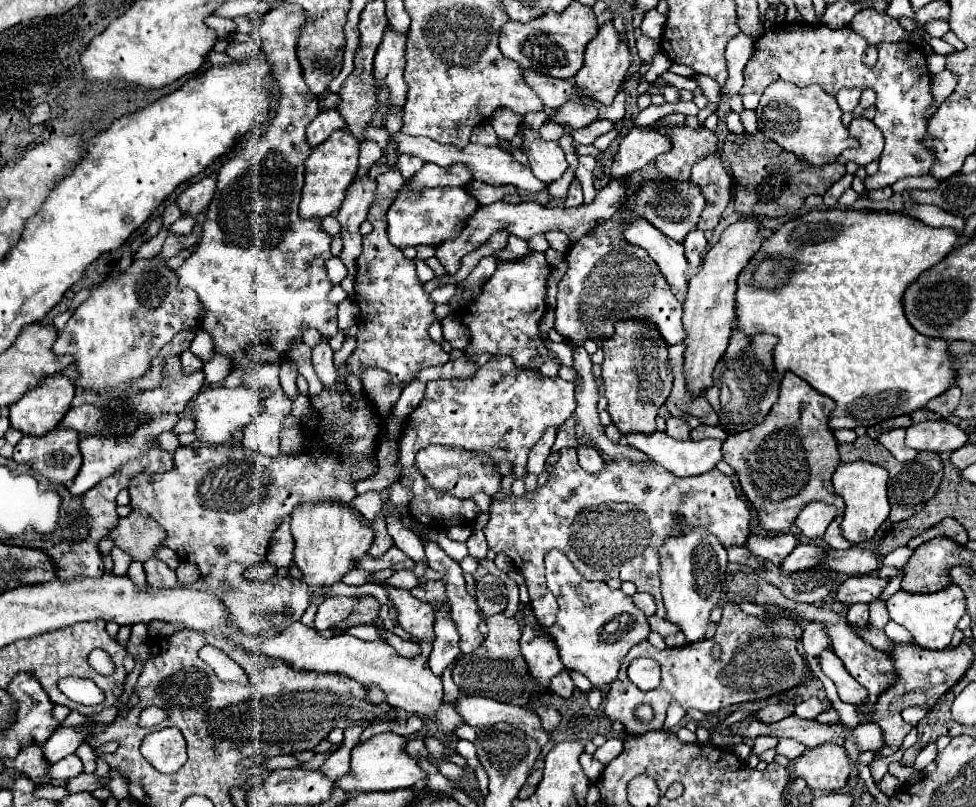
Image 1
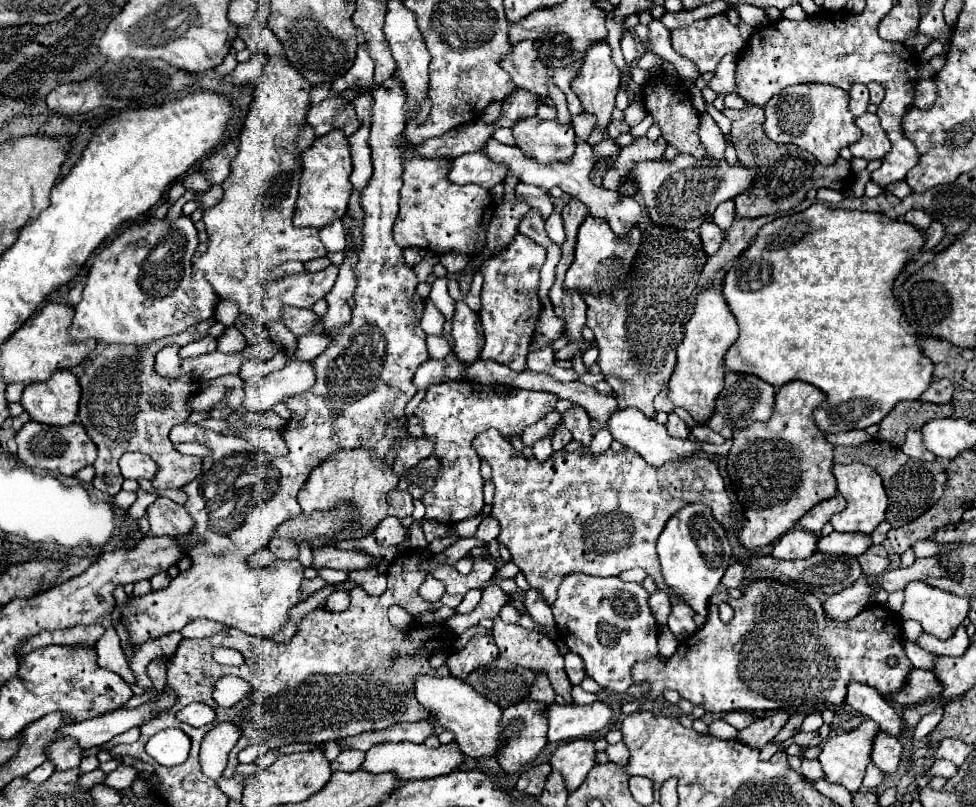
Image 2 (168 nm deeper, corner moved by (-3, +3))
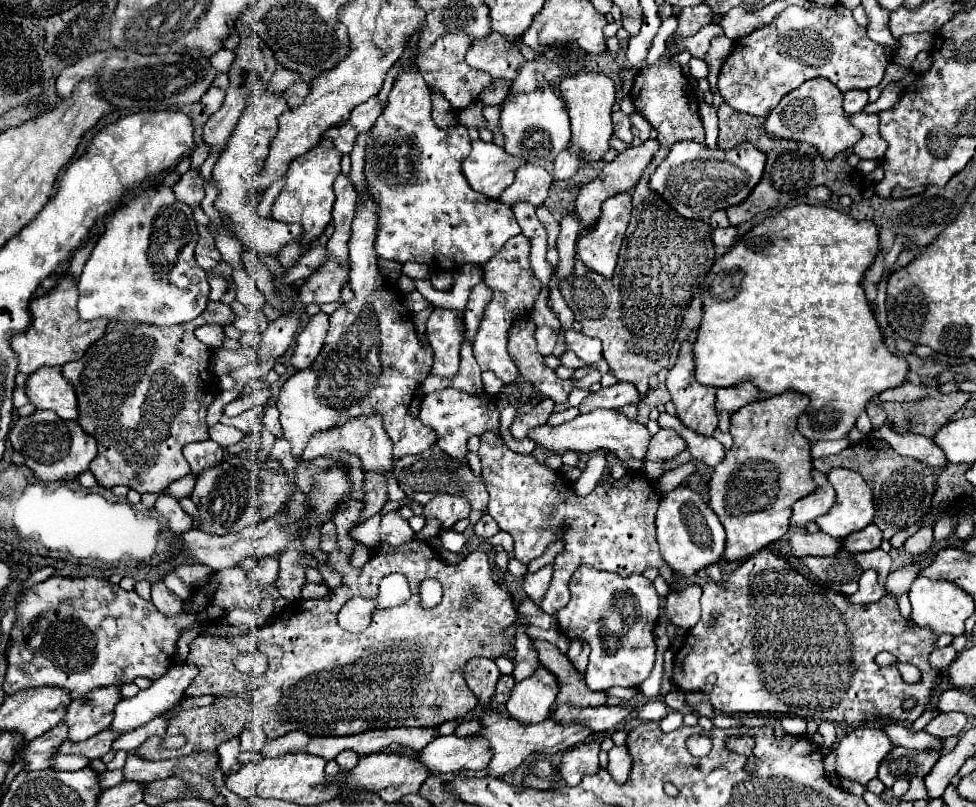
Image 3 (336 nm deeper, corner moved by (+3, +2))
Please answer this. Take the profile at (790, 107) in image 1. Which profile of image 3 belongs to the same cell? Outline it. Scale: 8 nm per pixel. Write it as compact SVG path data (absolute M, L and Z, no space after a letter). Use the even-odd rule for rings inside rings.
M821 77L807 81L789 95L785 95L765 119L765 129L771 135L783 139L811 143L825 159L831 159L845 149L851 149L861 137L859 129L849 123L849 115L843 111L843 93L829 79Z

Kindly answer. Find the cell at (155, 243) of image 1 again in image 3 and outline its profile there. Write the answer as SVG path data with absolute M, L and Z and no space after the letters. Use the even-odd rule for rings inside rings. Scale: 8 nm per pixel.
M189 169L173 187L179 201L183 201L191 207L199 205L205 196L203 177L199 169Z

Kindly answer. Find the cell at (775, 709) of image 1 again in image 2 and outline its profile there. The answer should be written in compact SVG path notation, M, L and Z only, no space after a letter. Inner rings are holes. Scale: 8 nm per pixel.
M729 712L729 714L723 714L723 720L735 726L737 730L741 730L741 728L747 728L751 722L755 722L757 718L751 712Z

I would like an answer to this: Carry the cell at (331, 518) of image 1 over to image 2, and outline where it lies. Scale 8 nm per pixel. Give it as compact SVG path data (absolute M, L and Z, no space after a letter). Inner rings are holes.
M343 450L337 452L337 456L327 458L323 464L319 464L309 480L305 482L305 486L299 492L299 504L303 508L305 514L313 514L313 512L323 512L323 510L331 510L331 508L345 508L351 510L351 522L347 526L343 526L341 530L337 530L333 536L317 536L317 540L309 540L307 544L317 550L317 548L325 548L335 544L337 540L341 540L347 534L359 532L359 530L369 530L373 532L377 528L377 524L387 516L387 492L393 490L399 482L399 476L393 474L393 470L383 462L383 460L375 460L375 456L369 456L367 450Z

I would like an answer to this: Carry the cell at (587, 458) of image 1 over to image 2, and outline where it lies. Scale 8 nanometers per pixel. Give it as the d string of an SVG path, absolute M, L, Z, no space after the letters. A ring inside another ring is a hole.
M577 406L577 408L571 408L569 412L563 414L563 422L565 426L571 430L573 434L573 440L581 442L581 444L589 444L593 440L593 434L591 434L591 420L587 416L587 412Z

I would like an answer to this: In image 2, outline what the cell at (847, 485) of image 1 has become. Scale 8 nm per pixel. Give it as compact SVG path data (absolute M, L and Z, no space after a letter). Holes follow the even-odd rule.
M835 464L833 476L837 478L839 494L847 500L847 506L843 512L839 512L837 516L831 518L831 526L837 532L871 534L885 520L885 510L889 504L881 476L877 476L875 470L871 470L869 466L863 466L863 464Z

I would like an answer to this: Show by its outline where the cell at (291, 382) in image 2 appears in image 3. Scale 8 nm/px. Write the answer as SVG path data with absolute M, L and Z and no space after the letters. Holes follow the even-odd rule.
M317 313L315 317L311 317L307 327L297 335L297 347L291 357L291 363L297 369L307 369L315 361L315 357L323 347L327 329L329 329L329 315Z

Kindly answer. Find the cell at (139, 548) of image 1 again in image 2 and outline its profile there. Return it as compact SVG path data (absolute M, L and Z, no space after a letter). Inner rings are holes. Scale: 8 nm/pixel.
M157 498L147 508L147 518L151 524L151 536L185 536L193 528L193 520L185 508L177 506L169 498Z

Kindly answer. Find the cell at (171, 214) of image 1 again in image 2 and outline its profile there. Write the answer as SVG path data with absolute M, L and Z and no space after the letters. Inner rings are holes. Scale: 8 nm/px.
M193 172L193 174L189 174L189 176L183 178L185 190L203 190L203 184L205 184L205 190L211 188L211 184L199 172Z

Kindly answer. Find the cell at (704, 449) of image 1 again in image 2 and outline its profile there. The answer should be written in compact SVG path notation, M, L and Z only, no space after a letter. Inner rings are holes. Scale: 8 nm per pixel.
M637 408L615 410L607 424L609 424L609 430L611 430L611 434L613 434L615 440L619 440L623 446L635 450L647 464L653 464L653 466L661 466L661 464L671 462L671 460L695 458L697 452L701 450L701 444L699 444L699 442L679 440L679 438L669 436L665 424L659 424L659 422L655 422L655 420L651 420L651 418L647 418L647 416L643 416Z

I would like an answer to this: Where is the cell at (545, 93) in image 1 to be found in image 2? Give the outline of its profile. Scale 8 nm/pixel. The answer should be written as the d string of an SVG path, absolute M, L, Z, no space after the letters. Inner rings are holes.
M525 40L511 48L511 54L503 58L501 66L509 72L517 88L529 90L539 98L547 98L547 68L535 58L533 42Z

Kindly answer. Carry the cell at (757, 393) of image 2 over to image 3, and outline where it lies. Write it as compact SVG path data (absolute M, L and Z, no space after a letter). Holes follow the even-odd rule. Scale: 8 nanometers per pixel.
M741 383L727 389L717 389L717 409L741 409L751 399L757 397L759 389L753 383Z

